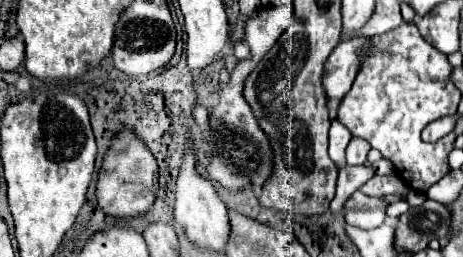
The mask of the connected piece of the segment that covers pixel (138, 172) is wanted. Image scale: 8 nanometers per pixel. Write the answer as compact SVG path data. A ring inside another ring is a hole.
M120 132L104 156L102 170L98 174L96 198L98 206L106 216L114 218L136 218L146 214L156 202L158 190L158 166L150 150L130 132Z

